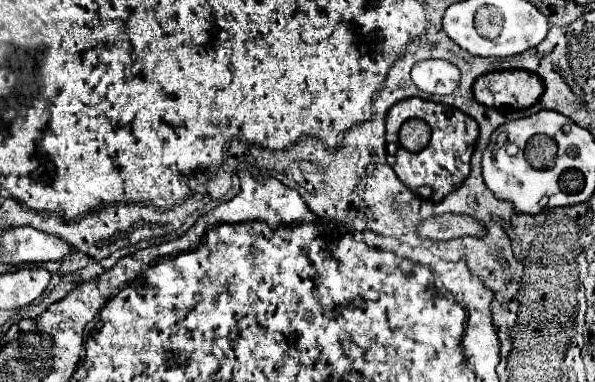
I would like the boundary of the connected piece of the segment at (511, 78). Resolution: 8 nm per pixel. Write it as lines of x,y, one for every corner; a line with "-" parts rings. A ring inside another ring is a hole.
523,69
491,71
475,81
475,99
487,107
527,109
539,101
545,87
543,81

